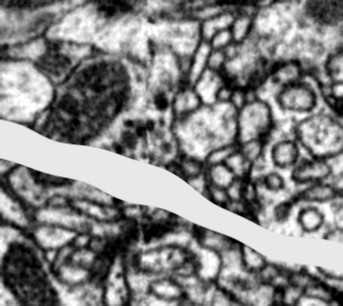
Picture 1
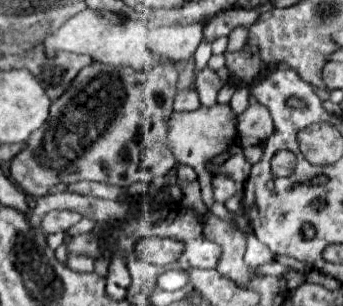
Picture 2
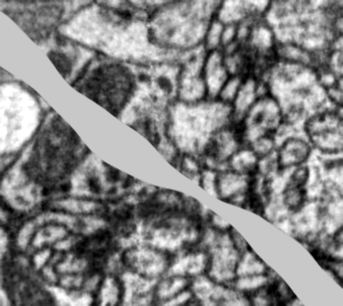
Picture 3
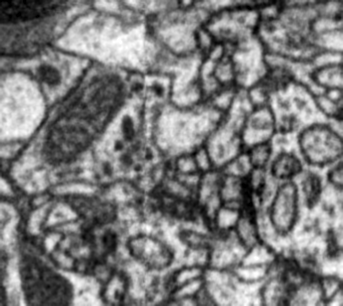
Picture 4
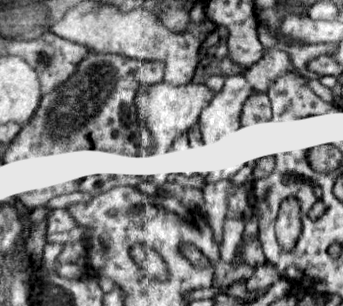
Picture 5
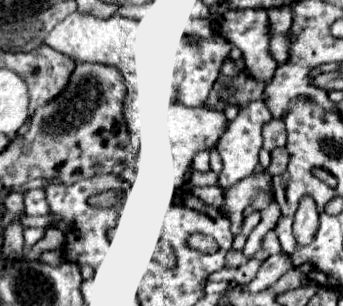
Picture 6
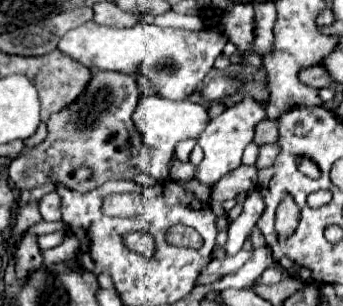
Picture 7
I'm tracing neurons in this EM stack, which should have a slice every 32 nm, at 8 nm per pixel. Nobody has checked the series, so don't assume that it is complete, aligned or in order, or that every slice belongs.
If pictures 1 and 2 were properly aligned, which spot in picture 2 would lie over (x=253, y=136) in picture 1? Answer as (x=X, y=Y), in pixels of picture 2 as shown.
(x=252, y=141)

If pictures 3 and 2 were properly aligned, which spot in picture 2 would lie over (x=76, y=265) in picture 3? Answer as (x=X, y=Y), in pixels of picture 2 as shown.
(x=87, y=250)

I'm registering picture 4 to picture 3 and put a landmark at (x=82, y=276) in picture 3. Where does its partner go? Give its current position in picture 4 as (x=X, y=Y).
(x=92, y=262)

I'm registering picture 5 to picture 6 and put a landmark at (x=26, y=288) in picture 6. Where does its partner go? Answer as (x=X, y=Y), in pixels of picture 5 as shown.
(x=44, y=303)

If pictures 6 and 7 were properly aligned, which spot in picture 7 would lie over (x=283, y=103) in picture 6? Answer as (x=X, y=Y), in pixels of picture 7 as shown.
(x=275, y=100)

